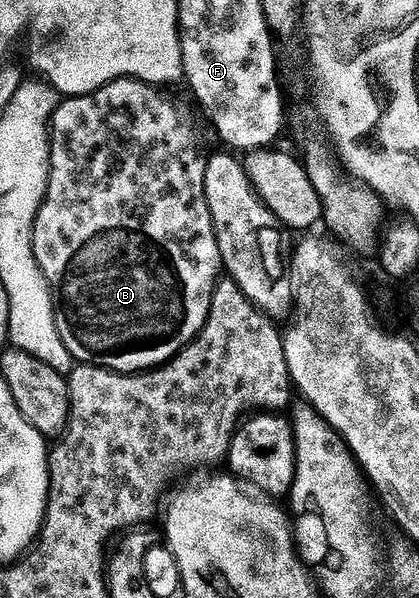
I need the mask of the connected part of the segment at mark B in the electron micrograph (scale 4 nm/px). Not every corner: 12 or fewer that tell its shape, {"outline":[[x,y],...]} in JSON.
{"outline":[[65,98],[33,255],[74,363],[156,370],[223,274],[192,116]]}

